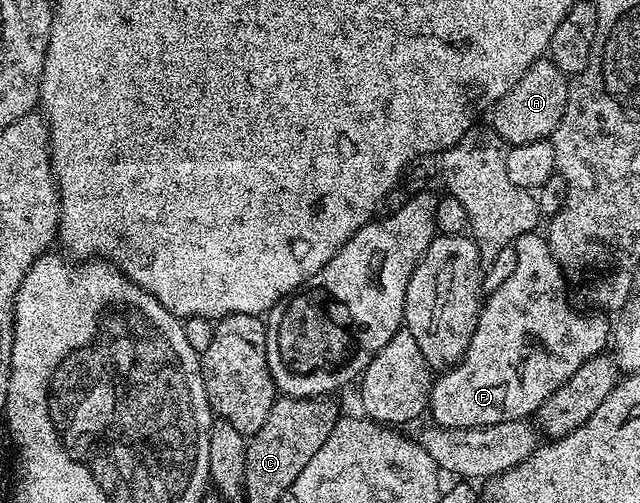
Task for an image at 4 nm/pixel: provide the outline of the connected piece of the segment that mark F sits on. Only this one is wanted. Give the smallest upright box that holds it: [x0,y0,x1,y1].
[429,231,612,428]

